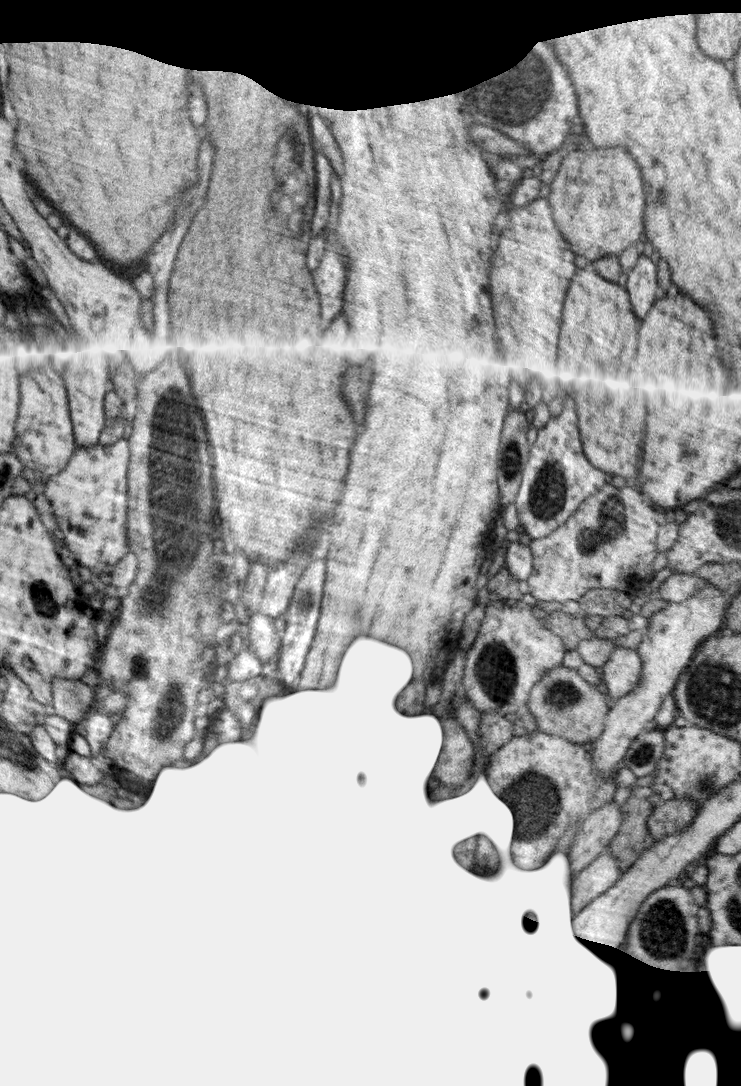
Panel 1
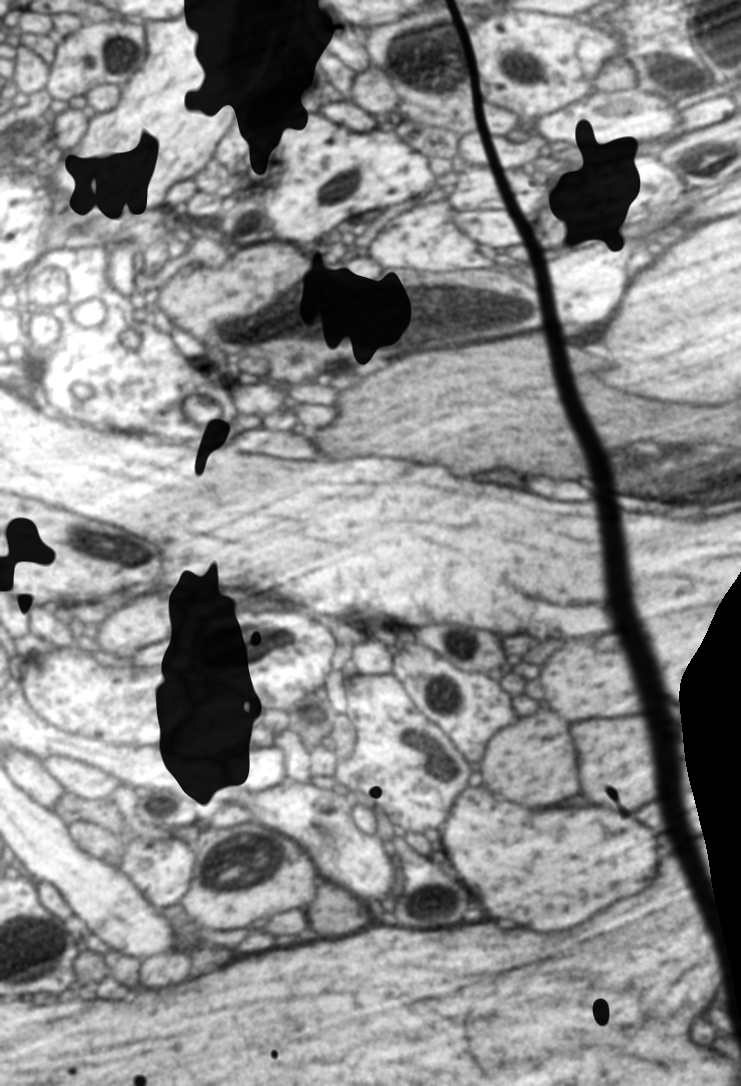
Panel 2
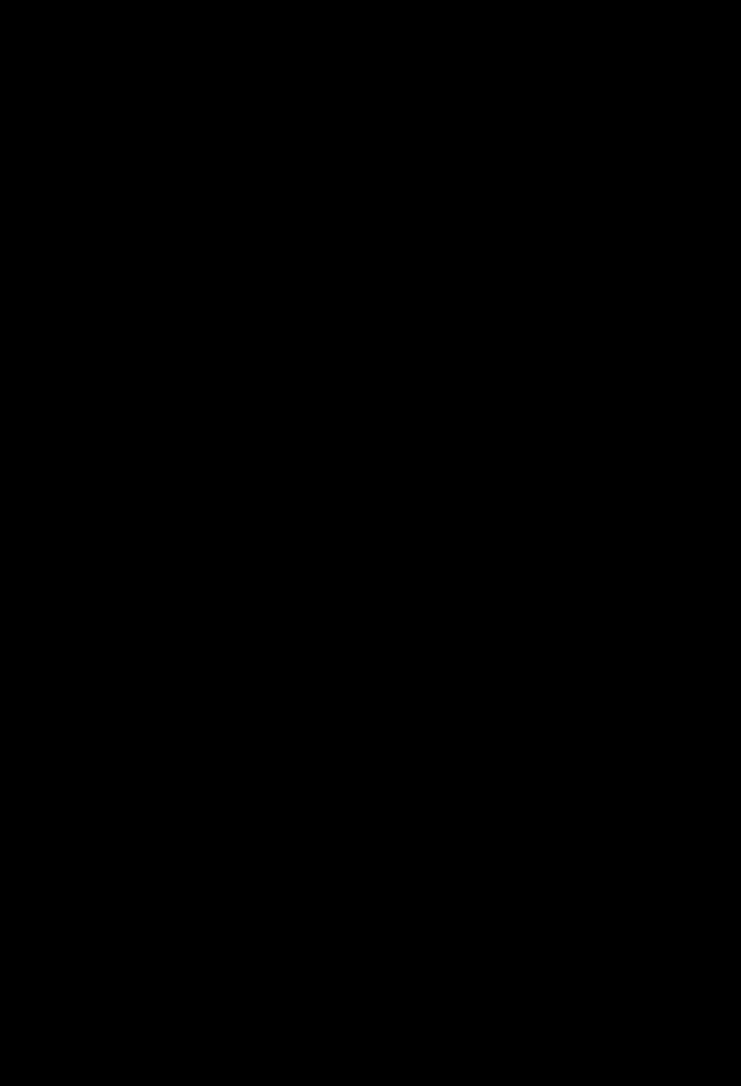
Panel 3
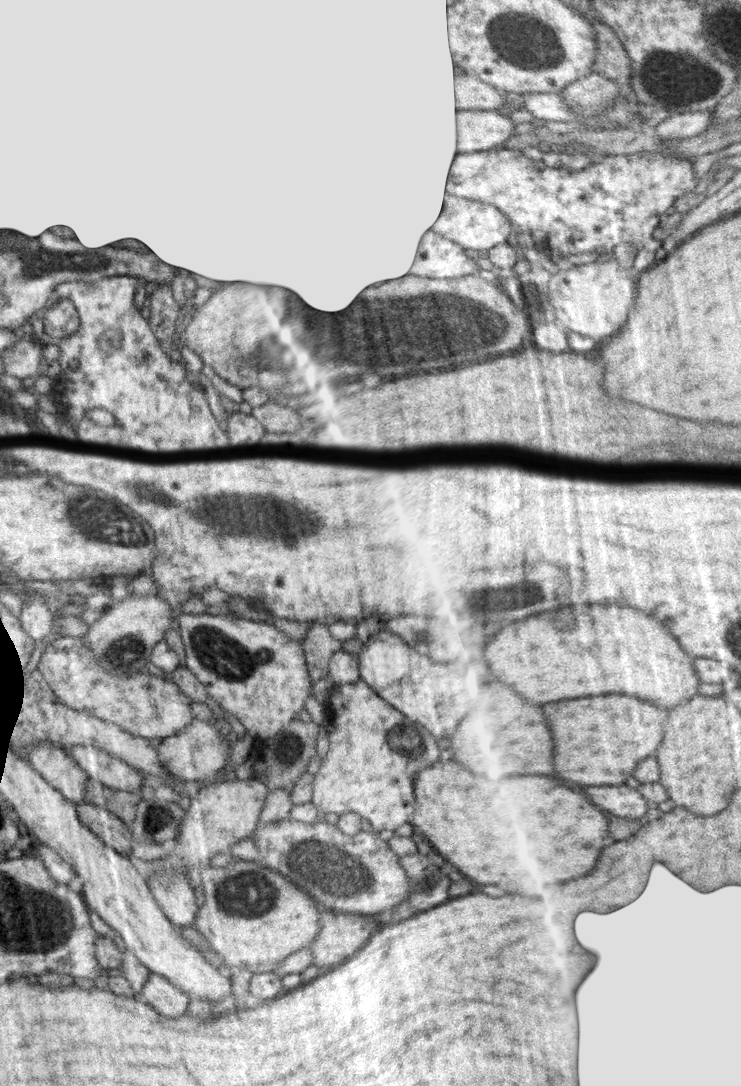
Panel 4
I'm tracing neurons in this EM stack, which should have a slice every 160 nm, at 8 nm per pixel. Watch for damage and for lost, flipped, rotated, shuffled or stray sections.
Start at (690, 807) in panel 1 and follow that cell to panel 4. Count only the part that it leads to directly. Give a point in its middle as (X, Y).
(107, 826)

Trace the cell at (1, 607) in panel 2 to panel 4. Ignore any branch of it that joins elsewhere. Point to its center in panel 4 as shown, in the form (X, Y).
(37, 619)

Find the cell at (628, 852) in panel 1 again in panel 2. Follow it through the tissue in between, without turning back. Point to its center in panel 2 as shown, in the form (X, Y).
(103, 811)

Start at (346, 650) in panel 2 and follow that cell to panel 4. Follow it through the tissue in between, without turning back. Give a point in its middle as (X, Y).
(319, 645)

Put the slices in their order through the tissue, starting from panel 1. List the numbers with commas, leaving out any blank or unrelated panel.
1, 2, 4

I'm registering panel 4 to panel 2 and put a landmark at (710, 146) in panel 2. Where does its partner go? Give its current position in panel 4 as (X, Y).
(717, 152)

